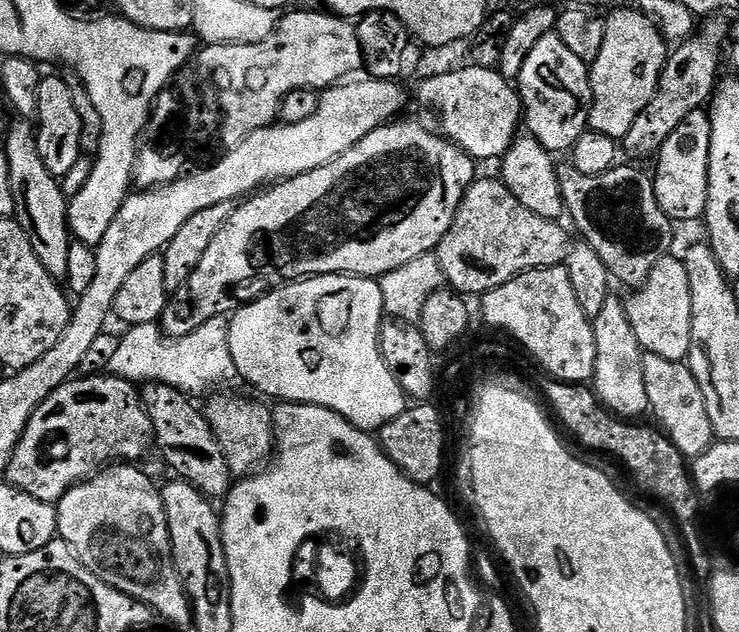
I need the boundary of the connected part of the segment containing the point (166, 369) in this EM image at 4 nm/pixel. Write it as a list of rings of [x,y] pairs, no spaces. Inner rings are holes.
[[[227,315],[210,318],[194,333],[177,337],[171,342],[158,322],[131,325],[125,332],[121,335],[117,353],[112,361],[107,362],[105,373],[109,376],[118,376],[135,384],[170,385],[192,398],[209,393],[213,385],[237,377],[234,358],[230,353]]]

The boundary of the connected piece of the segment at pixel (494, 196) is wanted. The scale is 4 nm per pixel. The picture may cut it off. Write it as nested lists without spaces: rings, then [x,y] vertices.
[[[477,178],[465,190],[454,222],[450,230],[446,230],[446,234],[440,240],[440,245],[435,248],[434,253],[441,264],[441,270],[444,271],[445,281],[455,291],[461,294],[469,294],[468,292],[483,294],[510,282],[510,278],[523,272],[564,264],[568,259],[570,239],[568,240],[562,225],[563,223],[547,220],[534,214],[534,210],[526,210],[526,206],[522,206],[522,202],[518,202],[518,198],[510,194],[503,180]]]

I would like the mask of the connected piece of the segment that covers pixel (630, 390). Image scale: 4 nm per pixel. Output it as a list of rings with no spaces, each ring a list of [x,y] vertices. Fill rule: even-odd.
[[[616,294],[606,298],[602,311],[592,320],[594,330],[594,346],[596,361],[591,383],[594,385],[596,397],[604,407],[621,418],[640,418],[643,412],[649,411],[646,398],[646,378],[642,378],[642,362],[644,349],[640,347],[634,334],[634,326],[630,326],[630,318],[626,314],[626,303],[619,300]]]

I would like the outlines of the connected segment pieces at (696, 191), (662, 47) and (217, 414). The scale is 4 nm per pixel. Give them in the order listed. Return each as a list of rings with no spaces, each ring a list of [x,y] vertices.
[[[707,111],[690,113],[666,138],[655,159],[654,183],[658,194],[658,206],[674,222],[680,220],[699,221],[706,210],[708,193],[708,171],[710,170],[710,118]]]
[[[635,7],[617,8],[609,11],[603,17],[604,37],[602,38],[602,51],[590,66],[588,84],[592,87],[592,94],[588,106],[589,129],[598,134],[606,134],[618,142],[623,141],[626,134],[634,126],[636,119],[646,110],[646,106],[654,98],[660,75],[670,55],[669,41],[664,39],[659,28],[648,16],[643,16]]]
[[[209,395],[207,420],[213,430],[214,438],[222,448],[226,462],[232,469],[232,475],[243,478],[255,473],[273,455],[274,441],[272,438],[272,413],[269,405],[259,399],[247,400],[244,396]]]

